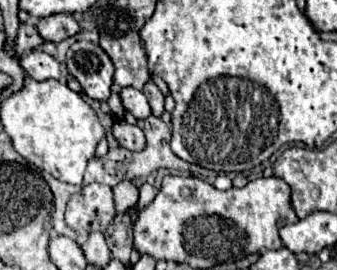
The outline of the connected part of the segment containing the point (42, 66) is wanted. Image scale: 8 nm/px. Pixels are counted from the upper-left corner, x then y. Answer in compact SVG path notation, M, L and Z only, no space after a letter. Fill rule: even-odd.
M32 50L30 54L22 56L20 60L22 68L26 70L26 74L34 80L48 80L48 78L60 78L62 70L58 66L58 62L46 54L46 52L40 52L40 50Z

